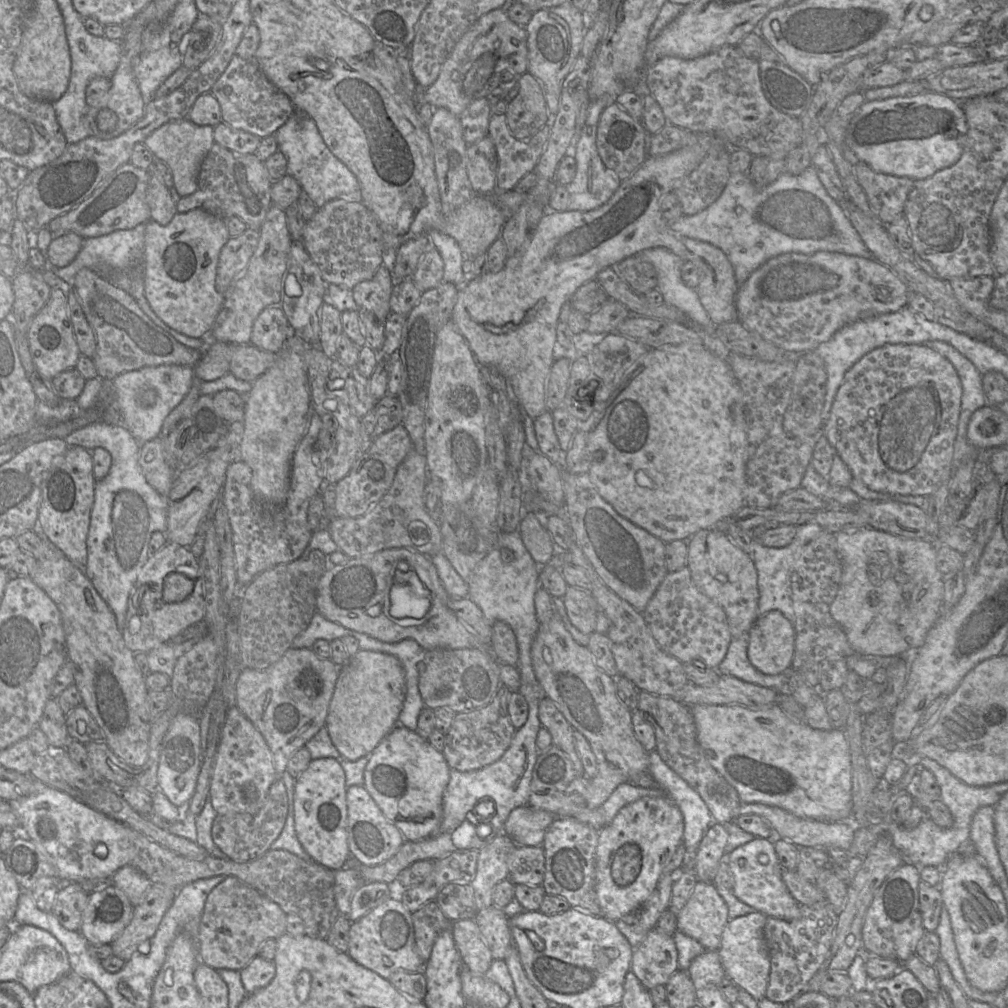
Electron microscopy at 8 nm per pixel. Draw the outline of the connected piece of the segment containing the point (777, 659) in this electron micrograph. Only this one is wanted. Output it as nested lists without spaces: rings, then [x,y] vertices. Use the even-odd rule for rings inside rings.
[[[777,610],[759,617],[749,632],[748,659],[763,674],[778,675],[790,670],[794,649],[794,625]]]

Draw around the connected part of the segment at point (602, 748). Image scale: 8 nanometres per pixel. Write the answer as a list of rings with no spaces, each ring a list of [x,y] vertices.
[[[557,612],[547,623],[540,623],[532,643],[531,658],[535,676],[546,696],[555,703],[572,727],[588,740],[596,757],[597,772],[588,783],[587,805],[590,809],[599,808],[618,785],[627,782],[630,776],[648,770],[649,752],[635,737],[631,711],[617,696],[614,678],[598,668],[590,650],[574,640]]]

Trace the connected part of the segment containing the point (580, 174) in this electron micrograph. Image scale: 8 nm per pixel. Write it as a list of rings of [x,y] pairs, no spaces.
[[[599,98],[590,101],[586,121],[577,141],[571,150],[576,161],[576,173],[574,179],[566,185],[569,194],[568,210],[570,211],[591,211],[605,204],[620,186],[621,180],[616,174],[608,169],[602,162],[596,145],[597,129],[602,111],[613,101],[610,98]]]

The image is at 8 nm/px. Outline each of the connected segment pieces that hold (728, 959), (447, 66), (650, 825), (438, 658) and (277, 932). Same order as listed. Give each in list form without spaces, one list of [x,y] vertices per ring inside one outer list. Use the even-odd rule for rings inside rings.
[[[755,911],[729,920],[717,950],[727,977],[757,1001],[765,998],[770,974],[770,957],[764,937],[766,919],[765,914]]]
[[[497,8],[478,18],[463,34],[443,63],[436,81],[423,90],[423,100],[434,108],[445,108],[456,117],[460,117],[475,100],[486,98],[498,84],[498,74],[509,70],[516,75],[527,72],[527,31],[525,26],[513,22],[506,13],[506,8]]]
[[[667,796],[643,797],[637,801],[634,801],[624,806],[615,815],[613,820],[609,824],[605,825],[598,832],[598,845],[596,850],[597,863],[596,863],[595,892],[599,905],[602,910],[602,915],[606,919],[615,922],[616,920],[622,918],[623,916],[629,914],[630,912],[640,907],[649,898],[649,896],[656,888],[666,865],[673,858],[679,846],[683,844],[683,834],[684,834],[683,816],[678,806]]]
[[[480,649],[426,650],[417,665],[418,688],[426,707],[444,707],[454,713],[467,712],[489,704],[502,686],[494,658]]]
[[[226,876],[209,893],[201,915],[198,934],[198,958],[200,963],[215,970],[242,970],[257,956],[258,948],[265,940],[276,940],[286,933],[286,915],[279,905],[255,888],[234,876]]]

